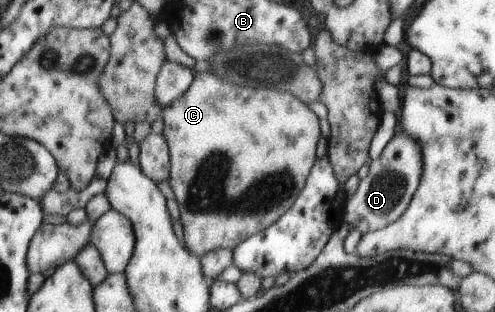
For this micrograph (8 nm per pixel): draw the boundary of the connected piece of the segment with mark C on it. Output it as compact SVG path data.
M210 72L195 73L190 88L173 103L163 108L164 129L162 136L169 146L170 168L169 183L178 202L186 248L199 258L208 251L230 249L233 251L244 239L258 231L266 230L274 224L296 202L304 188L307 176L316 159L316 144L320 138L320 123L316 114L297 96L289 92L268 90L268 88L250 88L236 86L222 80Z

